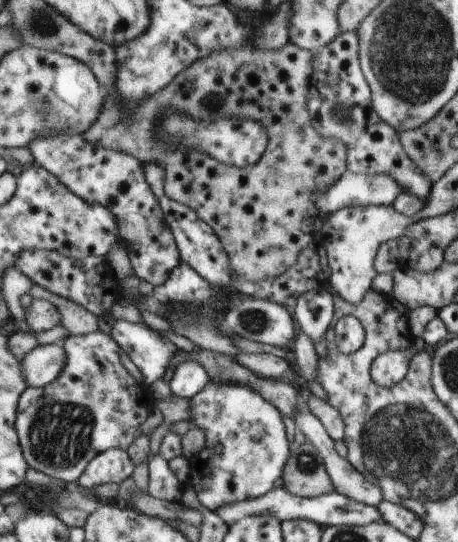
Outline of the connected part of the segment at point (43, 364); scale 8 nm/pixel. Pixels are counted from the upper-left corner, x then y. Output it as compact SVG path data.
M60 339L56 343L40 345L24 357L23 375L30 387L48 387L63 375L67 365L67 347Z

